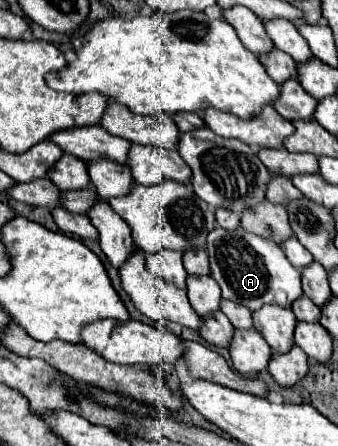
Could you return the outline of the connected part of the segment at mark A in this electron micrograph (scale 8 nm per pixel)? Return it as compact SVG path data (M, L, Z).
M221 228L213 230L209 234L209 250L207 252L209 252L211 276L221 286L223 298L243 304L253 312L265 304L277 304L283 308L291 308L293 302L303 296L299 270L307 268L313 262L313 256L309 254L309 250L305 250L297 242L295 236L283 244L283 250L279 246L275 246L275 242L269 242L255 234L249 234L243 228L235 230L235 232L227 232Z

